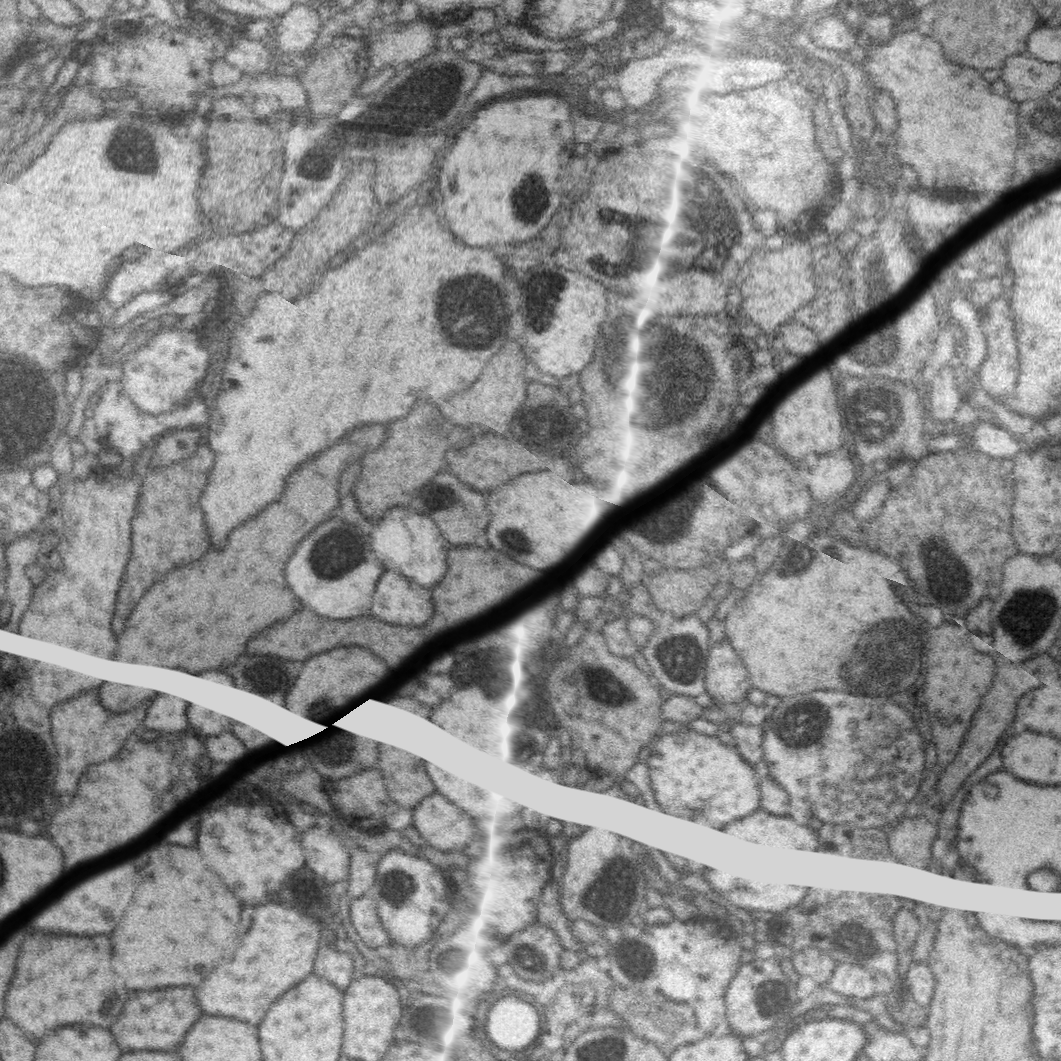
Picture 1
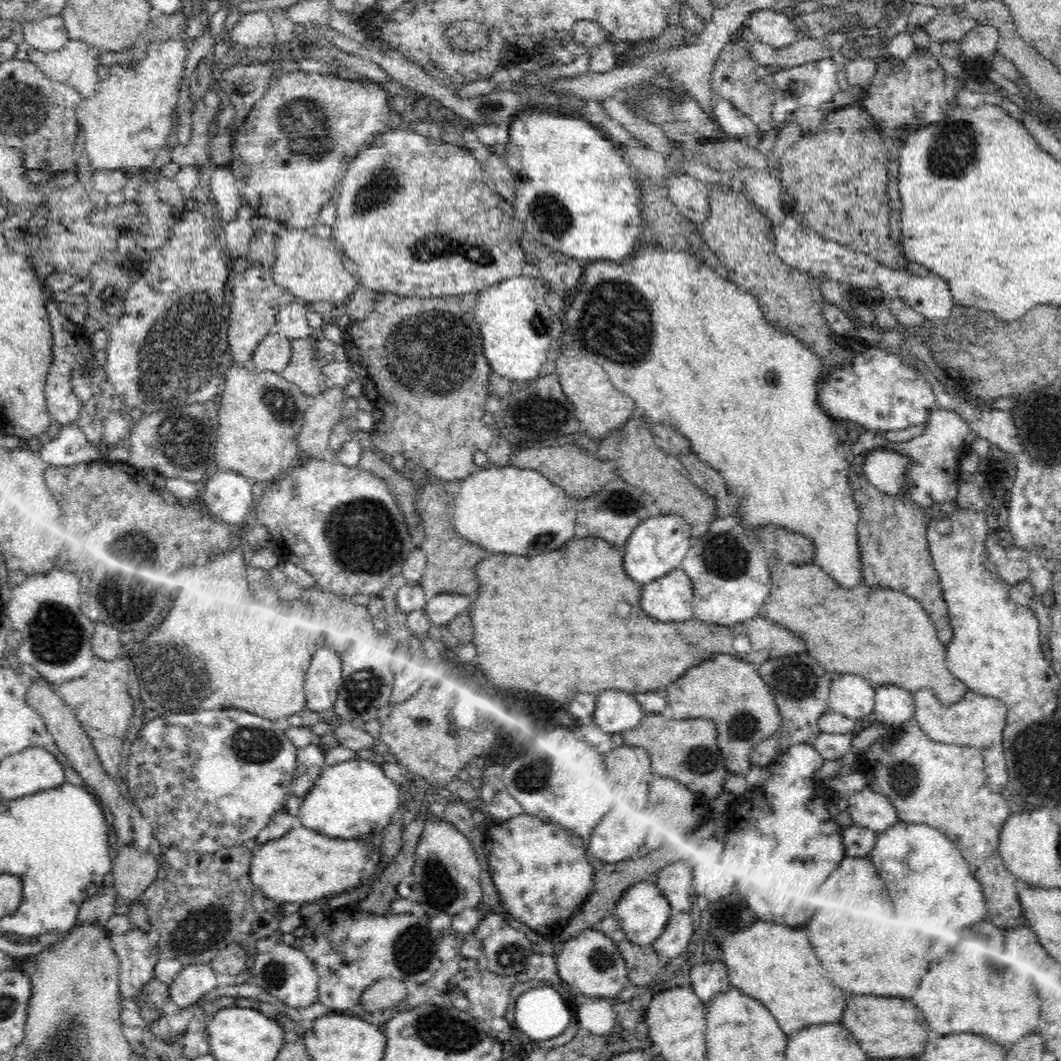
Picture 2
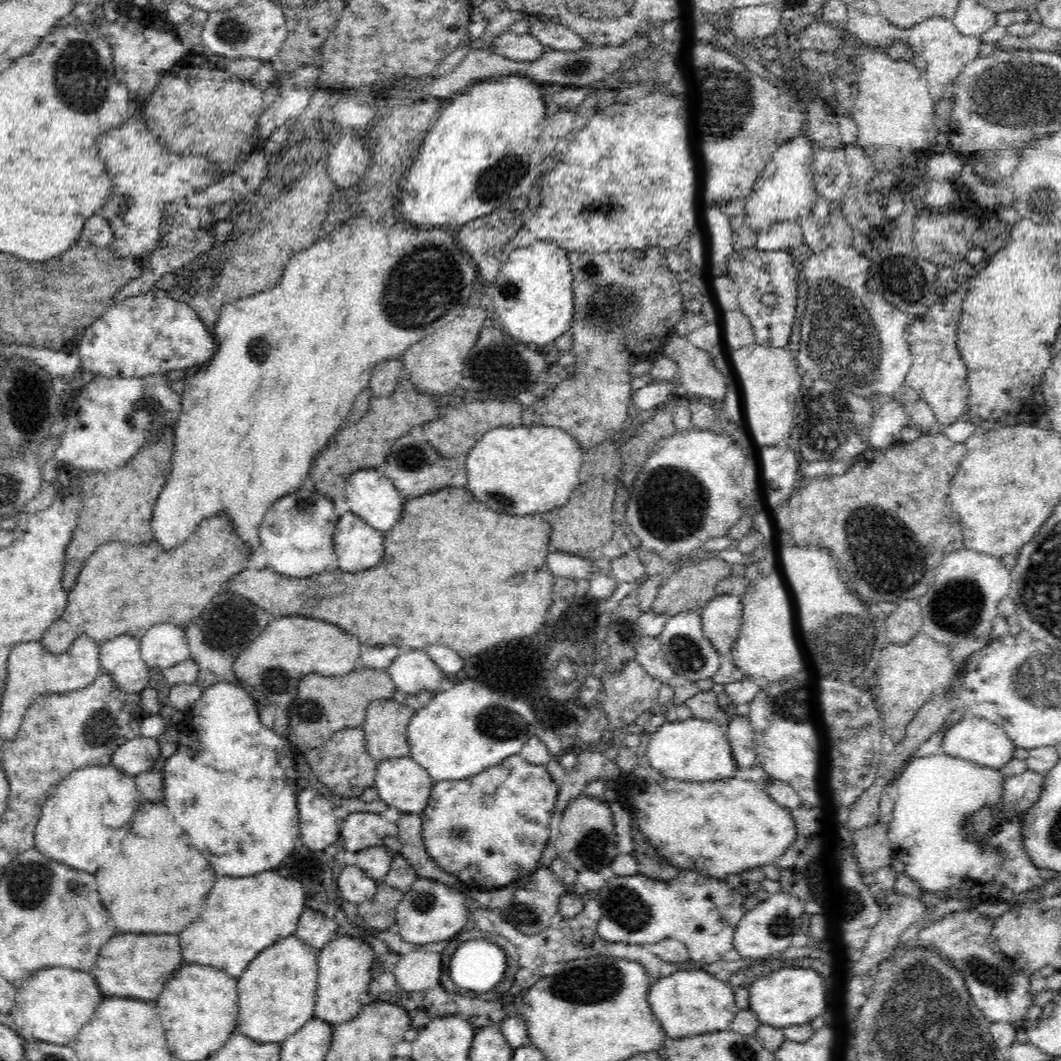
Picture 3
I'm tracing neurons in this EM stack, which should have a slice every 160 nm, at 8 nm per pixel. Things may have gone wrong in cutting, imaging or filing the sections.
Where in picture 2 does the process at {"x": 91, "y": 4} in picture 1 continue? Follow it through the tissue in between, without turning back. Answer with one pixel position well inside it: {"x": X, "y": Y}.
{"x": 944, "y": 27}

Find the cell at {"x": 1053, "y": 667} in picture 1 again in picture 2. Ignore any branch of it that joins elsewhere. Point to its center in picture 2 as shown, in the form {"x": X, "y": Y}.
{"x": 71, "y": 738}

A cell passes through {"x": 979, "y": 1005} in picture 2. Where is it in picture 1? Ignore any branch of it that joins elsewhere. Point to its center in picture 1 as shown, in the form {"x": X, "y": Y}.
{"x": 57, "y": 981}

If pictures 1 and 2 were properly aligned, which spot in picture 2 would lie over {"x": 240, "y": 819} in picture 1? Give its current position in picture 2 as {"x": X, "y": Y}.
{"x": 785, "y": 833}

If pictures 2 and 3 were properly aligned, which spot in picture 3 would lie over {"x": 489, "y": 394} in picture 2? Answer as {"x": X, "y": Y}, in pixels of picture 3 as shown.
{"x": 555, "y": 353}

